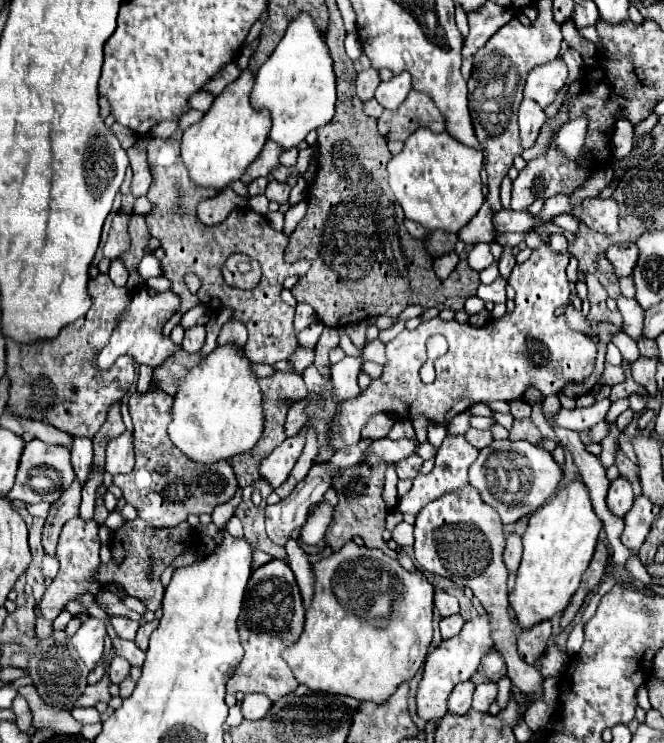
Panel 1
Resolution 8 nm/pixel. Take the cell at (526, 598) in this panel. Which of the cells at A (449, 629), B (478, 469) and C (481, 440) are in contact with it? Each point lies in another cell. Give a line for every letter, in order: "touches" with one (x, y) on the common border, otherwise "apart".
A: apart
B: touches (542, 504)
C: apart

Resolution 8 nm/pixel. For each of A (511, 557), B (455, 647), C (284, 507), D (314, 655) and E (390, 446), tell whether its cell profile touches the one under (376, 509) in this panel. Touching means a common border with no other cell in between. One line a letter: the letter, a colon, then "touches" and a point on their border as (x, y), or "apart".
A: apart
B: apart
C: touches (342, 470)
D: touches (376, 548)
E: touches (377, 456)

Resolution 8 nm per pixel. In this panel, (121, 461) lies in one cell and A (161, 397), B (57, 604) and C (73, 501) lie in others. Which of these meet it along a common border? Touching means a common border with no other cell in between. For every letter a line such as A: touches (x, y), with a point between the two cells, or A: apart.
A: touches (133, 458)
B: apart
C: apart

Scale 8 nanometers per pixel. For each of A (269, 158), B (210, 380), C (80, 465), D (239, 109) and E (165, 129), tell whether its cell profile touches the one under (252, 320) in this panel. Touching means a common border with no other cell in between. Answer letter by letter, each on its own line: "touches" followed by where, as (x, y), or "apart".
A: apart
B: touches (246, 354)
C: apart
D: touches (189, 173)
E: touches (161, 137)

